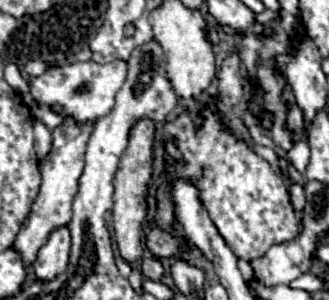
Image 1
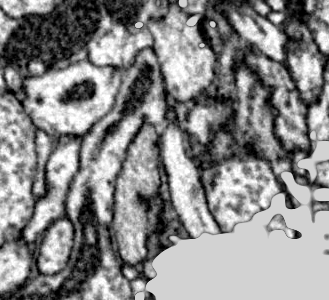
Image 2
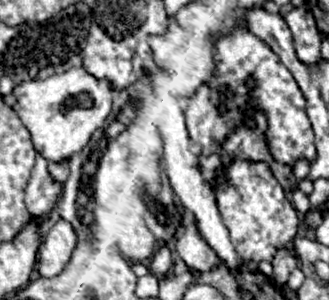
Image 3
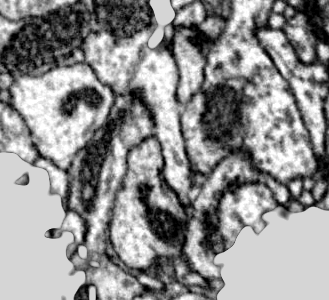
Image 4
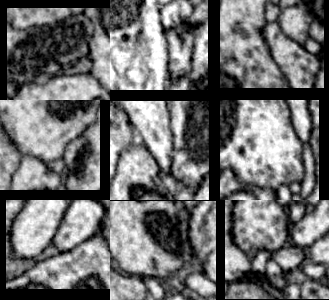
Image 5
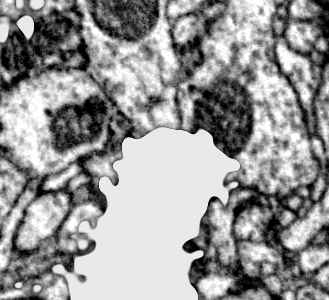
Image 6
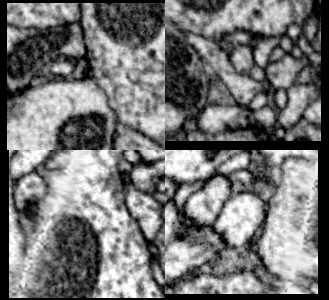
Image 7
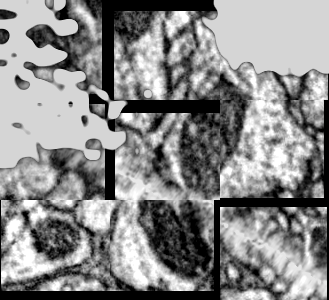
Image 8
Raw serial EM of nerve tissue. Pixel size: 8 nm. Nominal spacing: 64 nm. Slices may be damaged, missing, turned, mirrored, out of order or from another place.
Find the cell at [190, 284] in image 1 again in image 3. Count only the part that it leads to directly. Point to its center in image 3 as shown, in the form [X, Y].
[191, 248]

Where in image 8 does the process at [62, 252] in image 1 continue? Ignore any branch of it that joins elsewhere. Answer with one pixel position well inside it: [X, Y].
[101, 208]

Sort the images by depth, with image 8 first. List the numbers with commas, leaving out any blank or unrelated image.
8, 7, 6, 5, 4, 3, 2, 1

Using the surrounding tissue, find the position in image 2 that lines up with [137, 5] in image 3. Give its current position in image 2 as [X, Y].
[140, 0]

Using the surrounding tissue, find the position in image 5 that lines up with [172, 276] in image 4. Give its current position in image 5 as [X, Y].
[168, 277]

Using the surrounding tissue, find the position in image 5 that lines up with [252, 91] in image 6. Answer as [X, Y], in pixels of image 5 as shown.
[246, 79]

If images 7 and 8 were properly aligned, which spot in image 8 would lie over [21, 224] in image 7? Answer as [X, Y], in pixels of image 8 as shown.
[175, 76]

